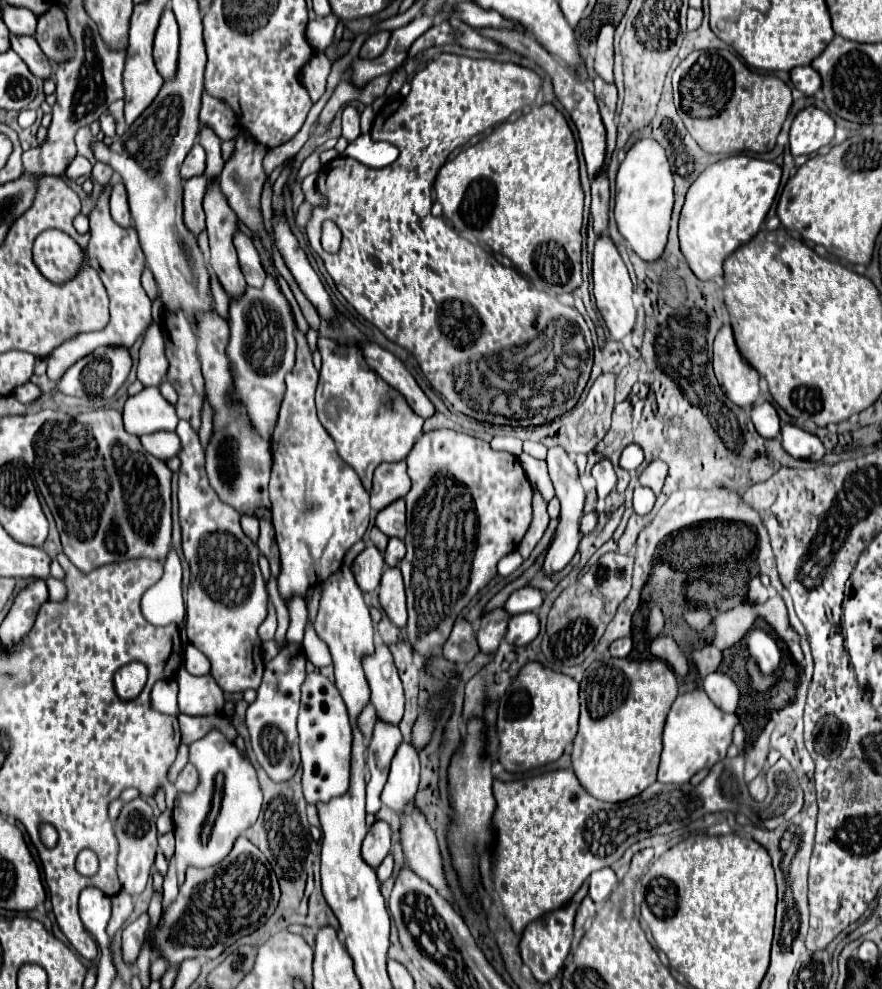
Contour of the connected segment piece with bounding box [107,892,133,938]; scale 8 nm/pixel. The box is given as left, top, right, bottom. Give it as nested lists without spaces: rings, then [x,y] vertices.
[[[119,892],[113,900],[113,914],[111,914],[111,920],[107,924],[107,934],[109,938],[115,936],[115,932],[123,926],[123,922],[129,918],[129,914],[133,912],[133,900],[127,892]]]

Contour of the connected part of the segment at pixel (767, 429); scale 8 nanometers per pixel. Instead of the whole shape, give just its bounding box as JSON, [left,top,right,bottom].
[751,402,781,440]

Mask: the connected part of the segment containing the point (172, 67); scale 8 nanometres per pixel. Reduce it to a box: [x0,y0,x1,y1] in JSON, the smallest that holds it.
[153,6,179,80]

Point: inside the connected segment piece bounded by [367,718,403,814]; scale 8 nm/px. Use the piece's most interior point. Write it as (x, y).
(386, 736)

